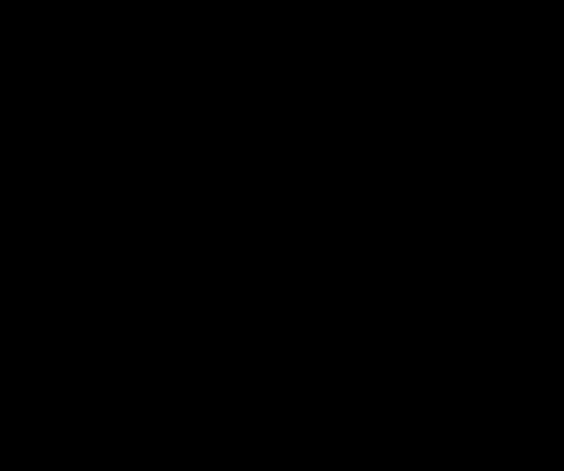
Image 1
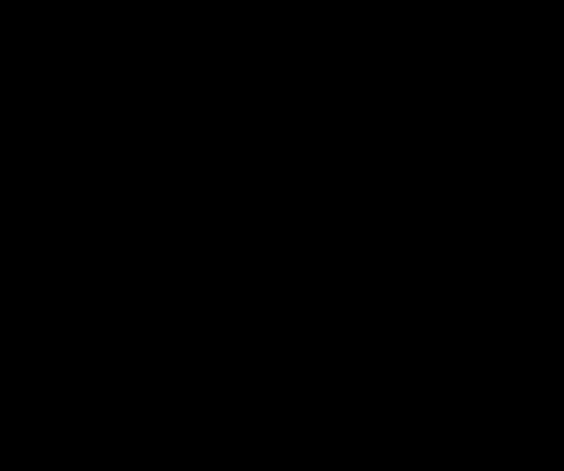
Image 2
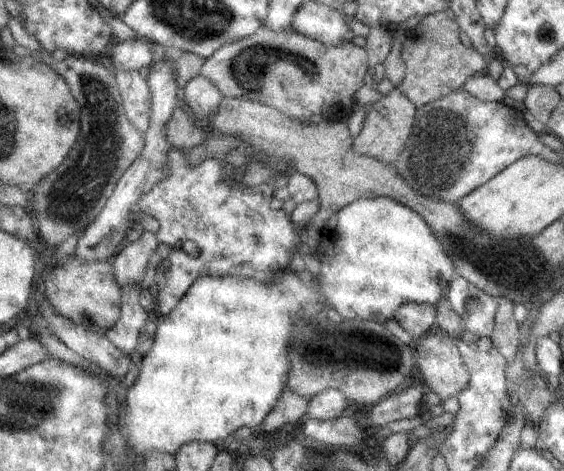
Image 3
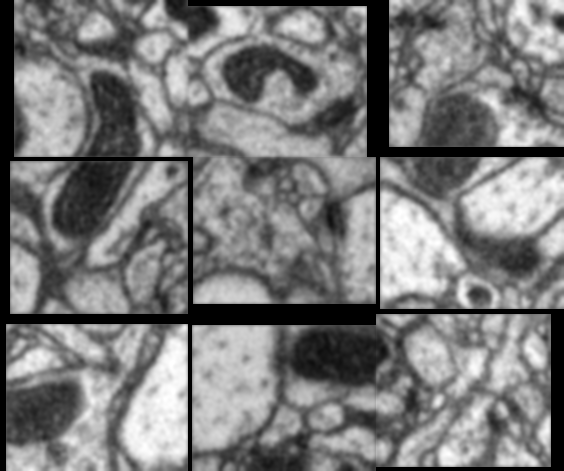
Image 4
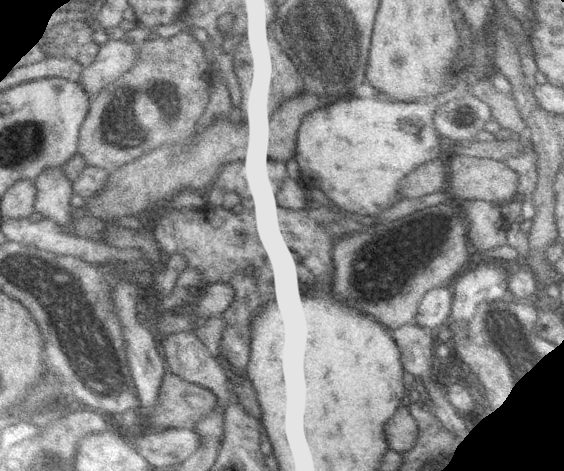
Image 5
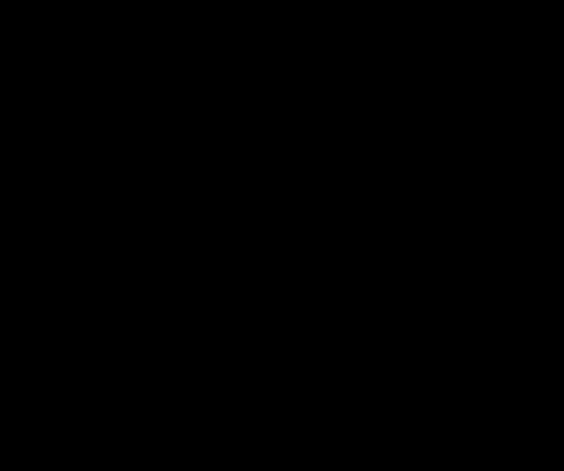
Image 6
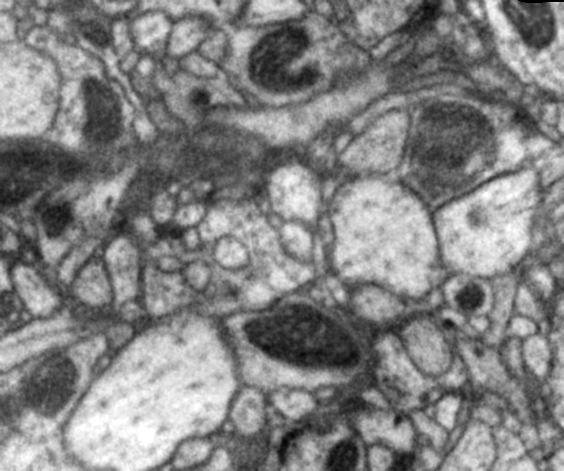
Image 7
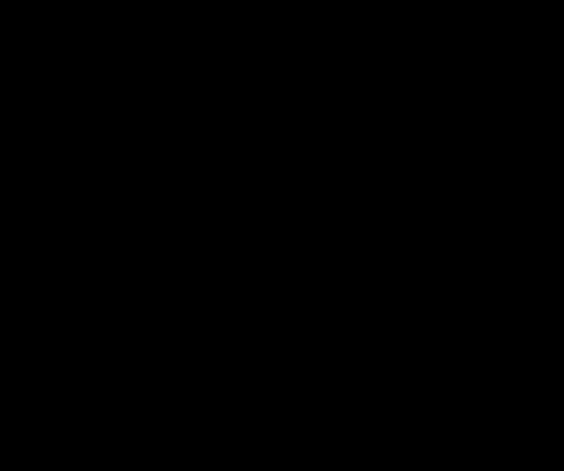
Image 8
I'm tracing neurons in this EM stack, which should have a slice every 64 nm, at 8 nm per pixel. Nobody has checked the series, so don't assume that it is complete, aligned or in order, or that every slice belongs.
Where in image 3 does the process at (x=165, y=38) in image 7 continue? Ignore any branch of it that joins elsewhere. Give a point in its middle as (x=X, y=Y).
(x=137, y=53)

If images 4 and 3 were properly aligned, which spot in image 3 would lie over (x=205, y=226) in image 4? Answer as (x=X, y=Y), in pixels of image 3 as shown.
(x=201, y=236)

